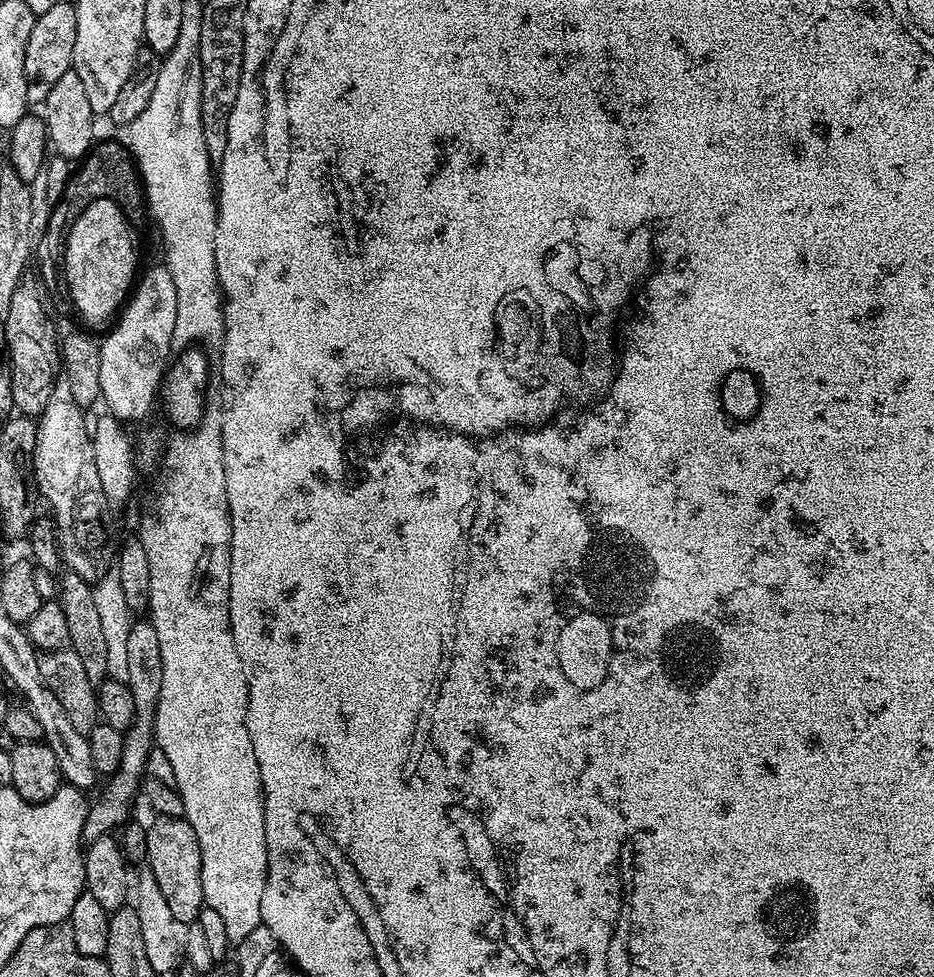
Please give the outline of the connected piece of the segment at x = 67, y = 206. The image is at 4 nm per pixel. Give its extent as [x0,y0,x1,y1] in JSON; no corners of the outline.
[38,140,146,281]

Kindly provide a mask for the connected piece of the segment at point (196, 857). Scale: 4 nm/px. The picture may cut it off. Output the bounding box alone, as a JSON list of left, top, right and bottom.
[146,815,206,926]

